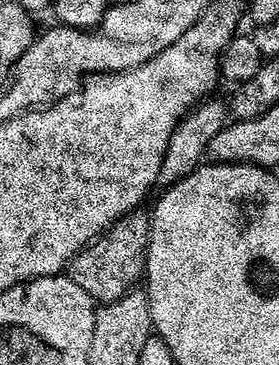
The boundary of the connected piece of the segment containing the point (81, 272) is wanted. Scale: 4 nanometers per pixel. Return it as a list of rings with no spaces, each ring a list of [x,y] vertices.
[[[136,210],[122,216],[106,232],[96,236],[81,249],[69,265],[69,275],[81,290],[85,290],[100,305],[113,302],[132,291],[144,279],[147,266],[147,247],[151,233],[151,218],[146,211]]]

